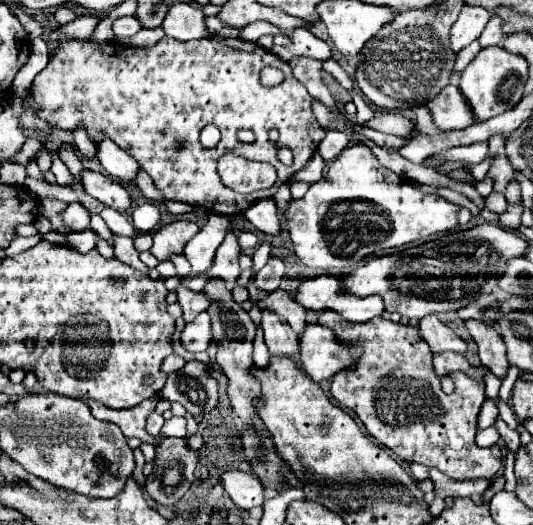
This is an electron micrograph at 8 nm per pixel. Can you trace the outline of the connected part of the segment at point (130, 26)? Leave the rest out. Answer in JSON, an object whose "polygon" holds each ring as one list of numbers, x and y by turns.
{"polygon":[[120,17,112,23,112,29,116,37,132,37,140,31,140,23,136,17]]}

